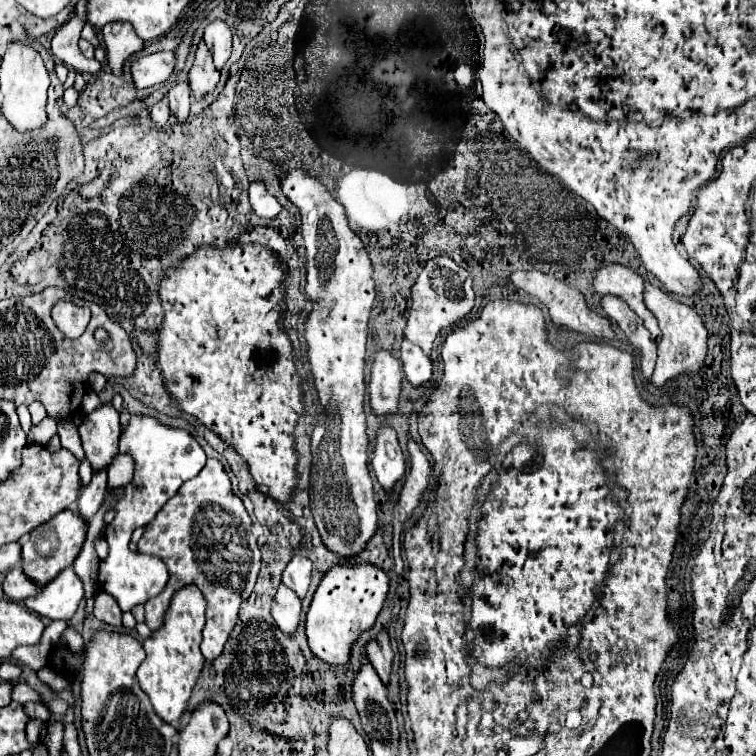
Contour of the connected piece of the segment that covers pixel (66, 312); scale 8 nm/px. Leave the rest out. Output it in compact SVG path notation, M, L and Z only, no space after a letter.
M58 302L52 308L52 314L54 314L56 326L68 338L78 338L90 322L90 310L82 306L74 306L72 302Z

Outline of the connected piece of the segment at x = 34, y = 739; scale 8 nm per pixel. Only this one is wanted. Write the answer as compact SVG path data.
M30 719L26 726L26 735L32 744L42 741L46 737L46 724L39 719Z

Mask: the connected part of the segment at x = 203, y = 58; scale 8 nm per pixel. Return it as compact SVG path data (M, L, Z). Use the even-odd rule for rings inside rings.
M200 40L200 44L198 44L194 64L192 64L188 76L190 76L190 88L192 88L194 98L202 98L204 94L208 94L208 92L212 92L216 88L220 72L214 68L212 54L206 48L204 40Z

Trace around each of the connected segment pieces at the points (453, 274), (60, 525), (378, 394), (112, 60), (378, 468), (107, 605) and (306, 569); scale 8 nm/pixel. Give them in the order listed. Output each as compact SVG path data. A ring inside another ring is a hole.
M438 256L430 260L424 266L424 272L420 272L416 284L412 286L412 308L408 316L406 338L412 344L418 344L426 352L426 356L430 356L438 332L466 318L474 308L474 300L476 294L472 290L472 278L462 266L458 266L448 256Z
M64 510L50 522L38 526L22 544L22 572L38 586L44 586L50 580L54 580L66 566L72 566L72 562L76 560L86 538L86 528L86 520L70 510Z
M380 350L372 364L370 380L370 406L378 418L388 418L398 414L400 402L400 382L402 382L402 364L390 352Z
M108 22L102 28L102 36L104 36L104 44L106 44L108 64L114 74L120 74L124 60L130 54L142 50L142 46L144 46L144 40L140 36L136 36L134 28L130 28L130 24L126 24L126 22Z
M382 426L378 430L374 456L372 456L372 470L386 496L392 494L396 482L406 474L406 460L398 446L396 432L388 426Z
M98 592L96 602L94 602L94 616L112 628L122 626L122 610L116 604L116 600L106 592Z
M294 556L282 574L282 582L296 592L298 598L304 598L312 580L312 562L306 556Z

